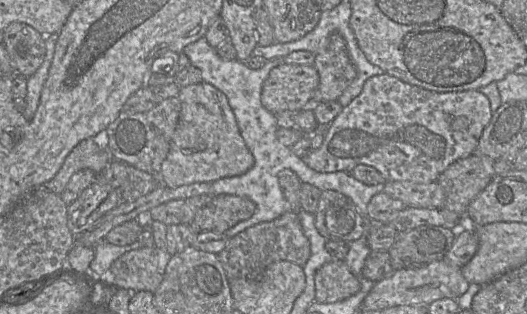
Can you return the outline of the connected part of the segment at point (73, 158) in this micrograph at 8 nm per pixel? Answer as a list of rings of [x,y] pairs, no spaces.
[[[105,133],[100,137],[85,139],[73,148],[55,177],[43,187],[60,195],[76,172],[91,169],[98,174],[103,172],[112,160],[114,159],[106,148]]]

